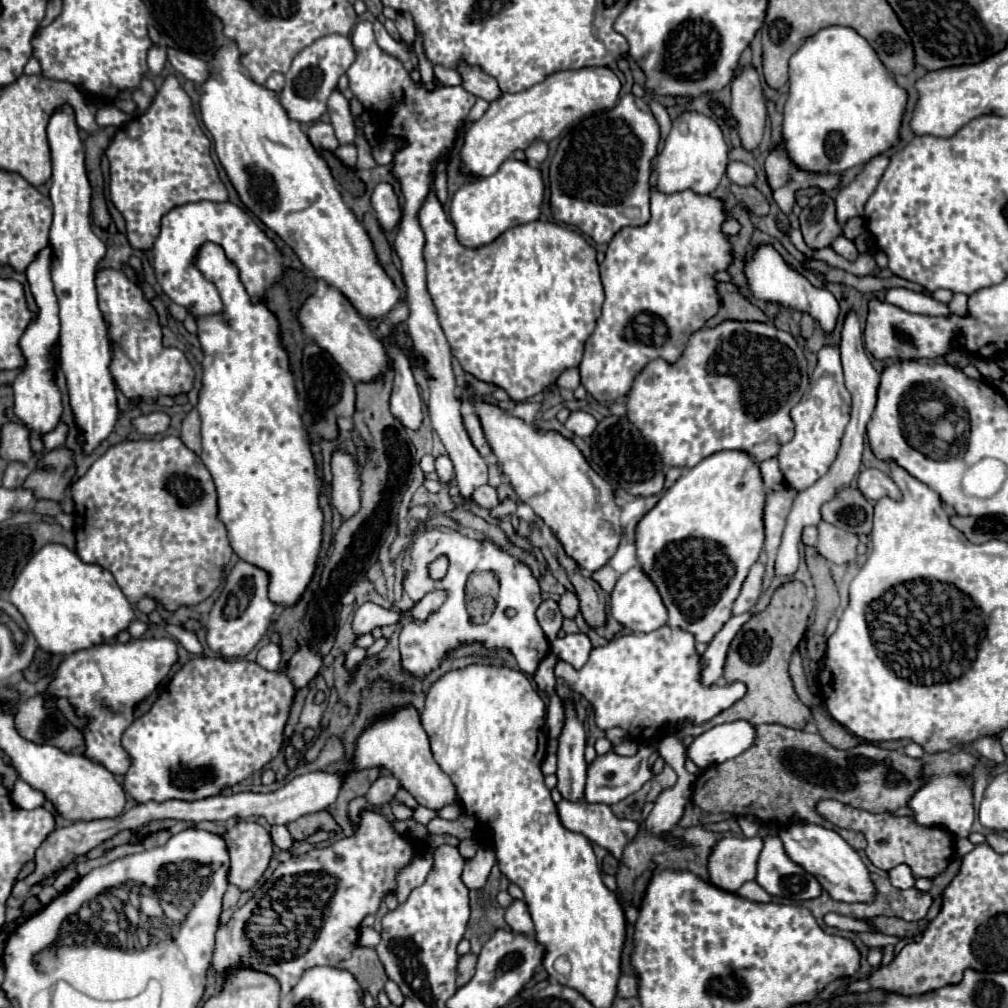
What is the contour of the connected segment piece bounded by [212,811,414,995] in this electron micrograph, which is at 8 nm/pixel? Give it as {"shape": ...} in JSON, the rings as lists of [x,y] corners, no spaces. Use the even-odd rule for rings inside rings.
{"shape":[[[366,811],[366,813],[362,815],[362,821],[360,821],[360,825],[358,825],[354,837],[340,839],[340,841],[336,841],[334,845],[326,847],[326,849],[312,849],[312,851],[308,851],[308,853],[304,853],[304,855],[300,855],[300,857],[290,857],[290,859],[282,861],[282,863],[276,867],[276,871],[272,873],[272,877],[262,883],[262,887],[258,889],[258,893],[256,893],[246,905],[242,905],[240,909],[236,909],[234,915],[232,915],[232,919],[230,919],[226,925],[222,925],[222,927],[218,929],[218,935],[216,935],[216,949],[214,949],[214,959],[212,959],[212,967],[214,967],[214,973],[216,973],[216,983],[218,983],[218,985],[224,983],[224,979],[226,979],[226,975],[228,975],[230,971],[236,971],[236,969],[246,967],[246,969],[254,969],[254,971],[262,971],[262,973],[266,973],[266,975],[272,975],[272,977],[280,983],[282,993],[286,995],[286,993],[298,983],[298,979],[304,975],[306,969],[312,969],[312,967],[318,967],[318,965],[336,967],[340,961],[350,959],[352,951],[354,951],[356,945],[358,945],[356,941],[358,941],[358,933],[360,933],[360,931],[358,931],[358,929],[360,929],[360,921],[362,921],[366,915],[374,915],[374,913],[378,911],[378,905],[380,905],[380,901],[384,899],[386,891],[394,891],[394,889],[396,889],[396,873],[398,873],[398,869],[402,869],[406,863],[410,863],[412,855],[414,855],[414,847],[412,847],[410,843],[406,843],[406,839],[402,839],[402,835],[392,827],[390,821],[386,821],[378,811]]]}

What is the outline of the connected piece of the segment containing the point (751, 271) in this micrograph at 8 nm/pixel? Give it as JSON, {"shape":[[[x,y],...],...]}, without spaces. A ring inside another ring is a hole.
{"shape":[[[762,243],[756,249],[752,249],[748,253],[748,257],[744,259],[742,271],[748,281],[748,289],[756,299],[778,303],[782,307],[788,307],[788,309],[794,309],[800,313],[810,313],[812,319],[818,323],[818,327],[826,335],[830,335],[834,331],[838,315],[840,315],[840,305],[838,305],[836,297],[828,289],[814,287],[804,275],[800,275],[796,269],[792,269],[772,245]]]}

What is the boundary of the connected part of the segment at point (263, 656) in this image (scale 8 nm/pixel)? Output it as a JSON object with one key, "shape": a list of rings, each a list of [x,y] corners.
{"shape":[[[268,643],[264,645],[260,651],[258,651],[258,657],[256,657],[256,663],[260,667],[264,667],[266,671],[276,671],[278,665],[280,665],[280,645],[276,643]]]}

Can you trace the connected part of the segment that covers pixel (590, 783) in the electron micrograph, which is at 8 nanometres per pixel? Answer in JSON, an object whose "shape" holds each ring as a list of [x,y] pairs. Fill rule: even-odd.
{"shape":[[[640,745],[638,753],[634,757],[622,757],[622,755],[614,753],[614,751],[610,751],[606,755],[598,755],[588,767],[588,779],[586,779],[586,791],[584,791],[586,801],[588,803],[614,805],[614,803],[626,799],[628,795],[636,793],[652,777],[652,771],[648,769],[648,757],[654,751],[656,751],[656,747]]]}

